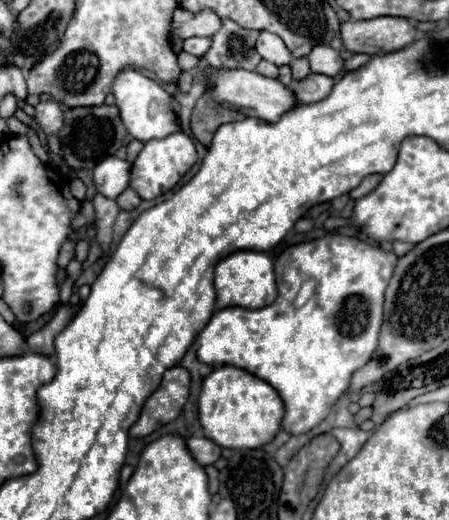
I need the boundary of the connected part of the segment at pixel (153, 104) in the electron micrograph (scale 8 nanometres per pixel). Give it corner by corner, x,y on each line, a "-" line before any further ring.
121,70
113,80
115,104
121,112
121,120
129,134
141,142
153,138
165,138
179,130
179,102
175,96
167,94
159,82
145,76
139,70

